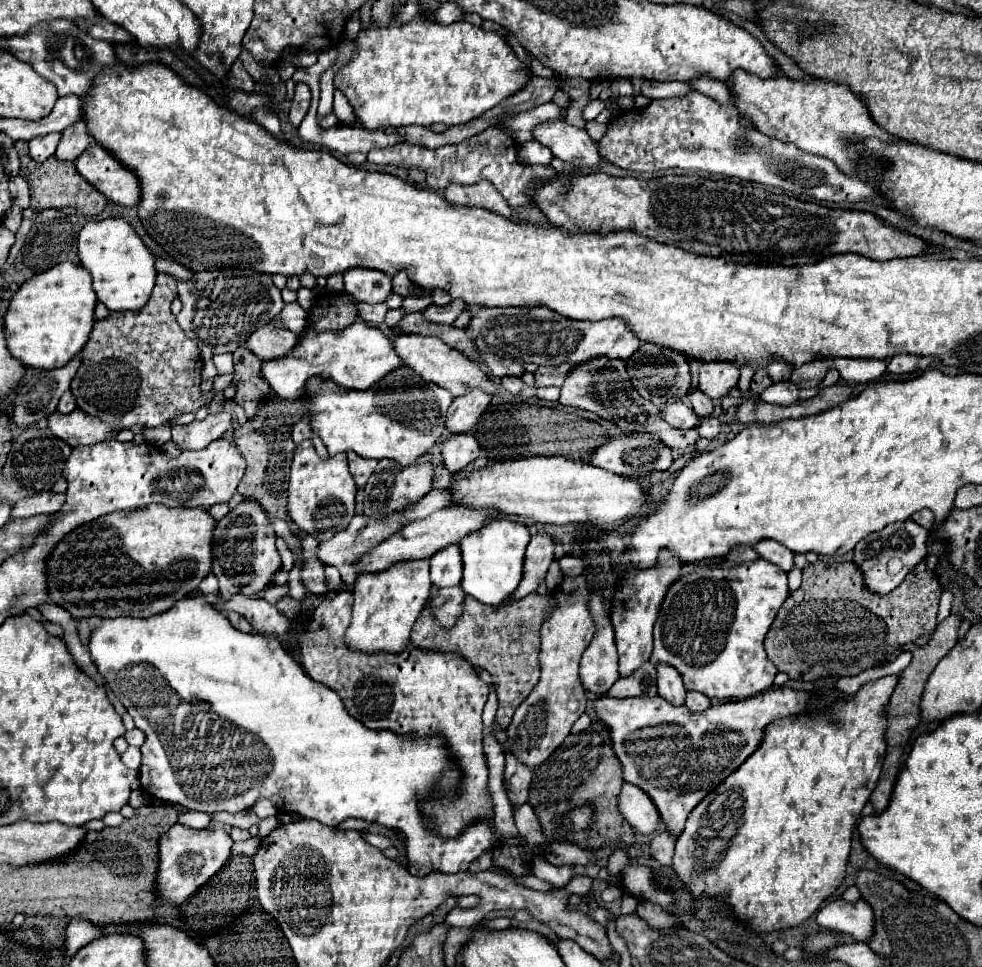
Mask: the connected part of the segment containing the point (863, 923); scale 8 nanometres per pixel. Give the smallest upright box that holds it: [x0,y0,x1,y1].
[817,898,873,942]

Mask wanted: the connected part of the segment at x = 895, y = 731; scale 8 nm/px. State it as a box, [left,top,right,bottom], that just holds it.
[871,614,961,812]

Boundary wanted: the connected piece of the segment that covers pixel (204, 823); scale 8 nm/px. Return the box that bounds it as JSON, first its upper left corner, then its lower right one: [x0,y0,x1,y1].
[179,812,211,828]

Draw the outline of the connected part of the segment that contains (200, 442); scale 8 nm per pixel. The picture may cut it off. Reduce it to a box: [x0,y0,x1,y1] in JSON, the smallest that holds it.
[171,412,231,450]

